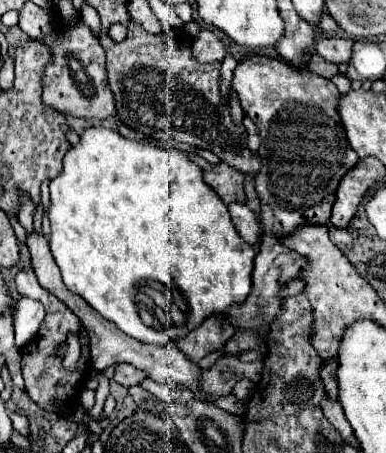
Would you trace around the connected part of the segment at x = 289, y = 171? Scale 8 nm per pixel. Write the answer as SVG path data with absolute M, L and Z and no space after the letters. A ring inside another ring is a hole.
M253 56L239 62L239 66L233 72L231 88L239 94L243 112L255 122L261 136L259 146L259 158L261 158L261 170L255 178L257 194L261 200L261 248L255 256L255 270L253 270L253 288L249 292L249 298L243 302L243 306L237 306L237 314L229 318L235 332L237 330L251 330L259 332L261 328L269 328L273 318L281 314L283 310L283 296L279 294L287 282L293 278L299 278L299 274L309 266L309 260L295 250L289 250L283 246L281 238L297 232L303 226L325 226L331 218L331 208L335 202L335 192L341 182L341 178L359 162L359 156L351 150L345 128L341 126L341 116L337 114L341 92L331 80L325 80L309 70L293 68L291 64L285 64L281 60L265 58L265 56Z

